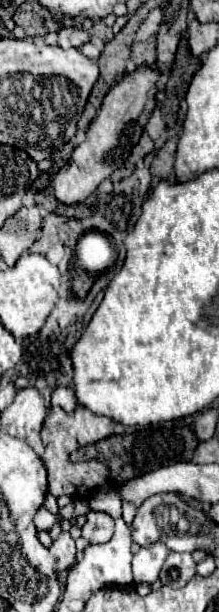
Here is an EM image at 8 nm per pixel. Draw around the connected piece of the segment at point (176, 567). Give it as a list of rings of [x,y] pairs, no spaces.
[[[178,552],[168,554],[164,568],[160,572],[162,584],[172,588],[186,586],[194,576],[196,576],[196,562],[192,560],[190,554],[178,554]]]

